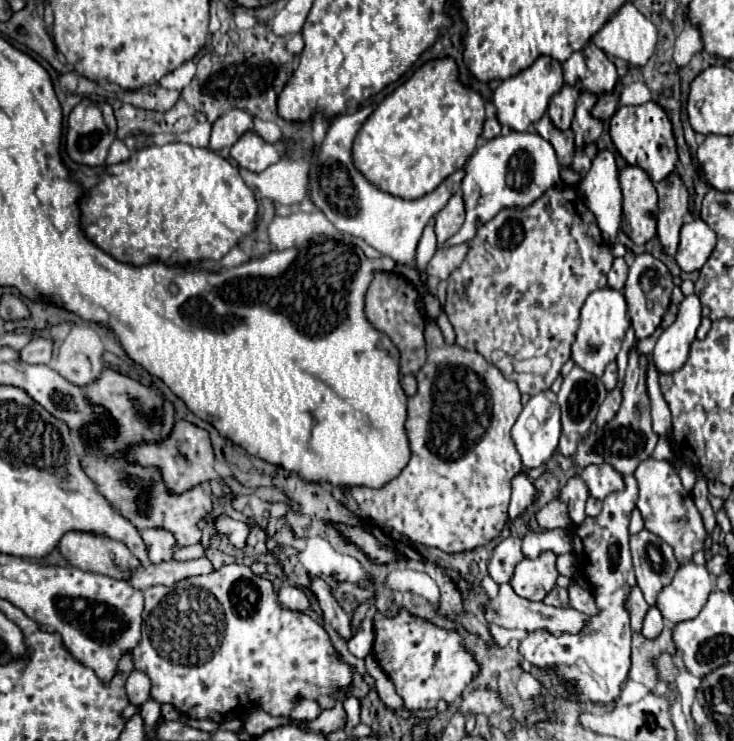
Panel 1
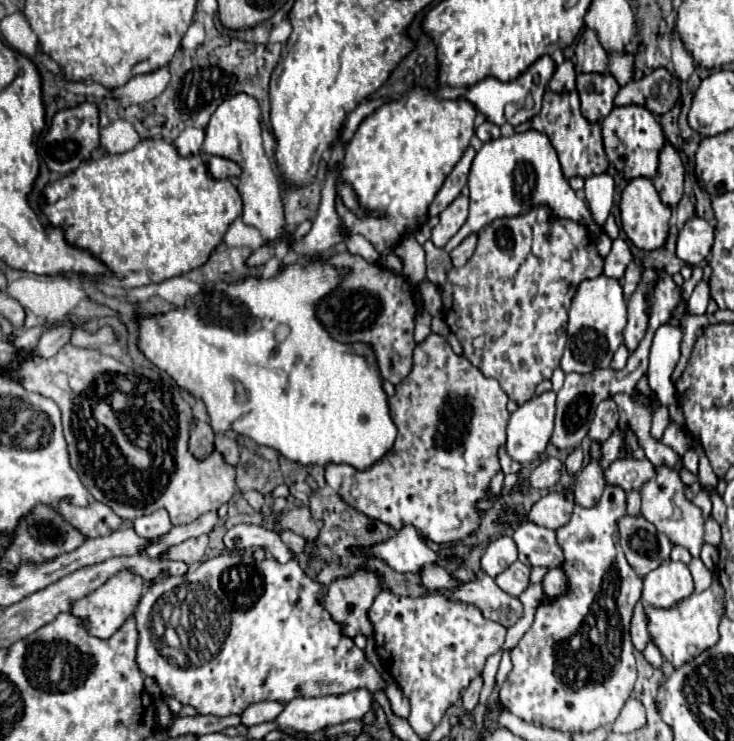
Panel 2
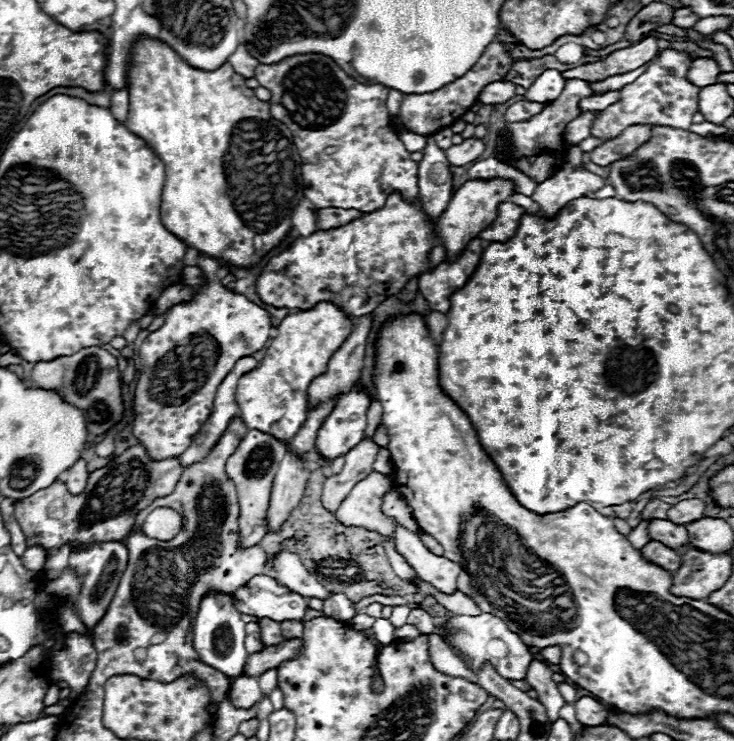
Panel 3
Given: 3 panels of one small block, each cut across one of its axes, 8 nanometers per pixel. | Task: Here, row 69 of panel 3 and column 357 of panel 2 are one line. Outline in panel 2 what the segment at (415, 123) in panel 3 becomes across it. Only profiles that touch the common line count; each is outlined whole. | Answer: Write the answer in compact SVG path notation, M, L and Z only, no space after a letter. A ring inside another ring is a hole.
M432 332L416 346L412 372L396 386L396 396L390 398L390 404L392 418L398 426L398 438L392 452L388 452L380 464L368 468L368 472L356 472L348 464L328 464L328 486L332 486L346 504L360 510L368 518L382 520L394 530L410 524L422 540L434 544L448 544L468 538L478 530L484 514L476 508L476 502L492 498L490 480L496 472L500 472L498 448L506 444L506 424L510 418L506 408L508 394L502 390L498 380L486 378L464 356L454 354L444 336Z

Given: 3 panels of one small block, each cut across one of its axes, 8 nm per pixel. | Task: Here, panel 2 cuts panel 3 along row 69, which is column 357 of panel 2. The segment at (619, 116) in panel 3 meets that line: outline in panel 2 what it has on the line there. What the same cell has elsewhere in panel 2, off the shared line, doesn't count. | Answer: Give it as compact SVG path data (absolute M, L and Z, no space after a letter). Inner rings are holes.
M242 552L210 558L194 572L170 576L156 586L152 584L142 594L134 620L138 628L136 664L142 674L154 678L166 698L176 698L184 706L194 706L198 714L230 716L242 714L250 704L262 700L276 700L286 706L300 696L340 696L358 688L370 692L386 690L382 674L364 658L364 652L354 640L340 634L340 626L324 612L322 584L308 578L296 560L280 564L270 558L258 564ZM174 608L178 608L178 618L170 614ZM170 624L180 636L180 648L172 648L166 640L166 628Z

